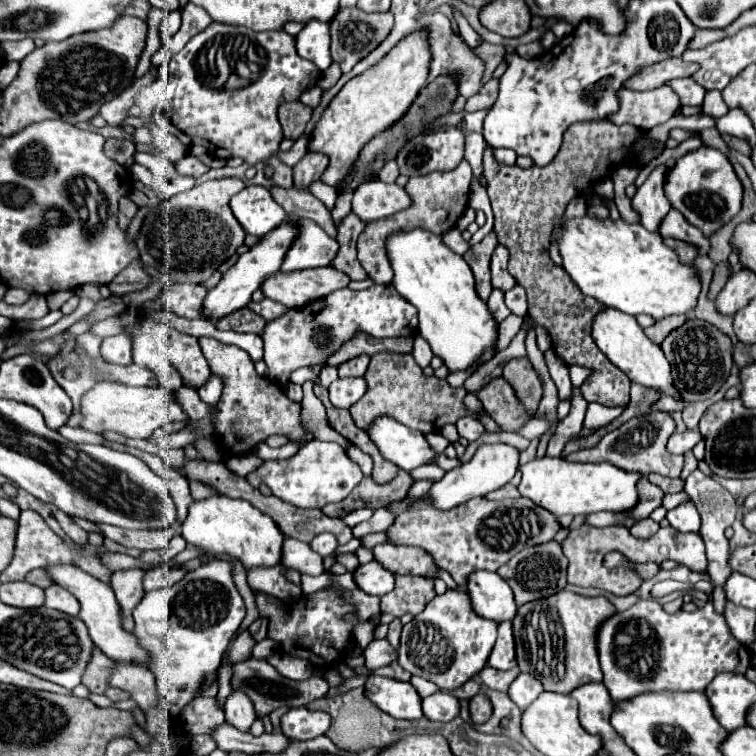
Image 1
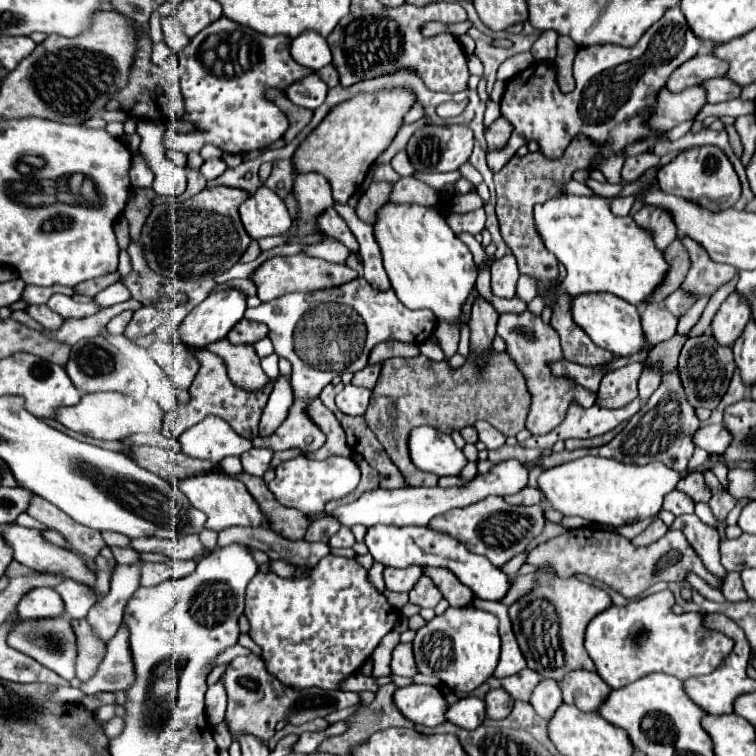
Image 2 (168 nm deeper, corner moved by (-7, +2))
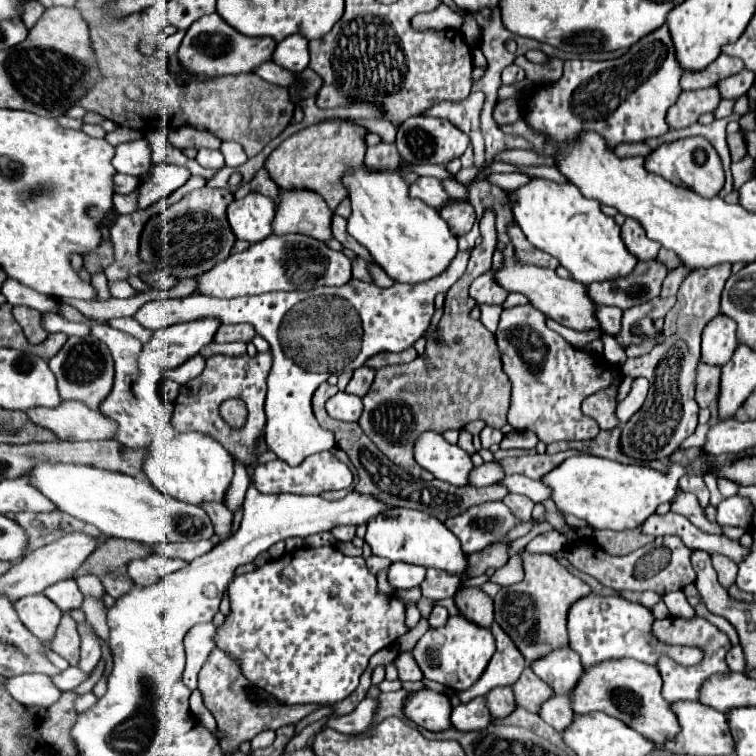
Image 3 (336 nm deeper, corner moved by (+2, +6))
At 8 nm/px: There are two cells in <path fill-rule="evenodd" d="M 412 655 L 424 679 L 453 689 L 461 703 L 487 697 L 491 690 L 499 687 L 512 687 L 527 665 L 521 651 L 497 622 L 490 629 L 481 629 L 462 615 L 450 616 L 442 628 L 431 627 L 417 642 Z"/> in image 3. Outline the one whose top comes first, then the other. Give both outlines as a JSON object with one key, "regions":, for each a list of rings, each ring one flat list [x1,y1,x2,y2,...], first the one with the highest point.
{"regions":[[[462,615,450,616,442,628,431,627,412,650,424,679,439,682,447,688,462,692,476,684,485,672,496,649,490,629,481,629]],[[497,622,491,625,490,630,496,641,495,652,485,672,474,686,462,692,454,691,461,703,468,703,478,697,487,697,491,690,499,687,512,687,514,682,519,681,527,665,521,651]]]}

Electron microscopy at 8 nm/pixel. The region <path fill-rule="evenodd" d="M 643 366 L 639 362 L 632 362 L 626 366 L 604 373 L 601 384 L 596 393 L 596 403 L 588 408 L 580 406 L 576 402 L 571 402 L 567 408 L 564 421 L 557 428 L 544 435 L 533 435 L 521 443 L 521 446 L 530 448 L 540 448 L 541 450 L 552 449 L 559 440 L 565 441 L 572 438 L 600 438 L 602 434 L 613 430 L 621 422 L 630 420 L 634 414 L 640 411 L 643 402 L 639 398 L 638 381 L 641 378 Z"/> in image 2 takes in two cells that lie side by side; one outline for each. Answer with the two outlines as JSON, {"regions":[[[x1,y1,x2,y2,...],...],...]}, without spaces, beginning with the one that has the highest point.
{"regions":[[[632,362,604,373,596,393,596,404,601,408,616,409,633,402,639,397,638,381,644,367,639,362]],[[639,397,629,402,623,408,607,409,598,404,584,408,576,402,571,402,567,408,564,421,557,428,544,435,533,435,521,443,521,446,552,449,559,440,565,441,572,438,600,438,602,434,613,430,621,422,630,420,634,414,640,411,643,402]]]}

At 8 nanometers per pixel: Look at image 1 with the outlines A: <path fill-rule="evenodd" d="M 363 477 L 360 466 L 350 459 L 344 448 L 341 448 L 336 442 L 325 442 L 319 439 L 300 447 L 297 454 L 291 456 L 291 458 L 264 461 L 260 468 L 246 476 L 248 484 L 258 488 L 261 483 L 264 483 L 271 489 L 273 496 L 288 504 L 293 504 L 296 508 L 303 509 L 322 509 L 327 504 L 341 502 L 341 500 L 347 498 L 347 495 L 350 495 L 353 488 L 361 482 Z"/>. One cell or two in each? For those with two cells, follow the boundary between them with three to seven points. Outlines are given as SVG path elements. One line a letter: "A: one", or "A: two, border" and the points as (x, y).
A: one

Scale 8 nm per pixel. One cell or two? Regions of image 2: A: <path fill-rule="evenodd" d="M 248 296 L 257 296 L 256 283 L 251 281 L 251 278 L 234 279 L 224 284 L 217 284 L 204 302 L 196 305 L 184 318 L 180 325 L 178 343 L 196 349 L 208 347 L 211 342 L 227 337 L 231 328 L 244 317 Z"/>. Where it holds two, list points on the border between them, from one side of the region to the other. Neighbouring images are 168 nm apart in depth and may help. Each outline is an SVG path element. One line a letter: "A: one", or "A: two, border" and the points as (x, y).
A: two, border (213, 291), (237, 287), (248, 295)

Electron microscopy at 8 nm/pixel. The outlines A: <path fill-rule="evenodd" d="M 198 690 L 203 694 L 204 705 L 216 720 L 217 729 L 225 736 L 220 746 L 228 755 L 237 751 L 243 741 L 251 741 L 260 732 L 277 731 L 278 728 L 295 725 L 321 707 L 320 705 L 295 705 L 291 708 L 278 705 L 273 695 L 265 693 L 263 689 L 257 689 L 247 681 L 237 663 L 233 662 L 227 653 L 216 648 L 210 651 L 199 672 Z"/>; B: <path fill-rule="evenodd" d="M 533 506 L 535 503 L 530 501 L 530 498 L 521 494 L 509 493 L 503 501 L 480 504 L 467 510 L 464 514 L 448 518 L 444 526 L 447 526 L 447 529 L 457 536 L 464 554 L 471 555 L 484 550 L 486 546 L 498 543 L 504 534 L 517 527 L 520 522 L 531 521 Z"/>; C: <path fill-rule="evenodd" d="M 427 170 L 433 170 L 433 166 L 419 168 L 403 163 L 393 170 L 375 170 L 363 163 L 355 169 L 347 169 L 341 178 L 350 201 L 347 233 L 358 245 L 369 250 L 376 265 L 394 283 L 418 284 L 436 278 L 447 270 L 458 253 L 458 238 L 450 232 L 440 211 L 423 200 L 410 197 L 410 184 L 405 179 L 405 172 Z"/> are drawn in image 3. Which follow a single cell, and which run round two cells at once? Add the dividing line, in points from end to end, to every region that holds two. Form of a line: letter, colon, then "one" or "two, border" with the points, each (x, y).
A: one
B: two, border (503, 501), (502, 503), (520, 521)
C: one

